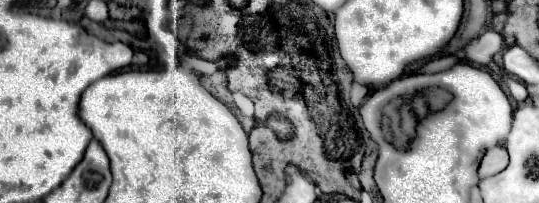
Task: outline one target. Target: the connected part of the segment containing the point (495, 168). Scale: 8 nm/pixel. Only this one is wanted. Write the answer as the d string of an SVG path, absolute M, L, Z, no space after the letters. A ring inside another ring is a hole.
M495 146L495 148L487 150L485 158L481 160L481 166L479 166L479 178L493 176L493 174L505 170L507 164L509 164L509 154L505 154L505 148L503 148L503 146Z

